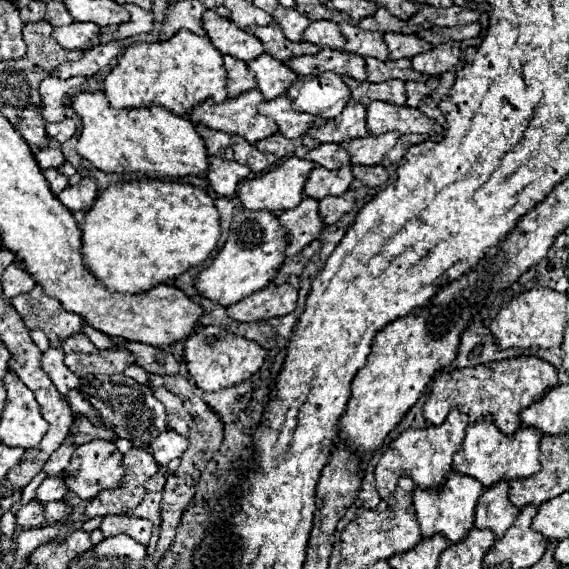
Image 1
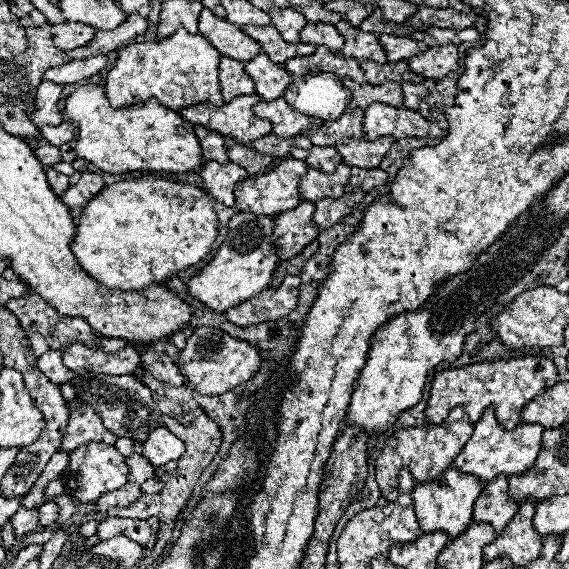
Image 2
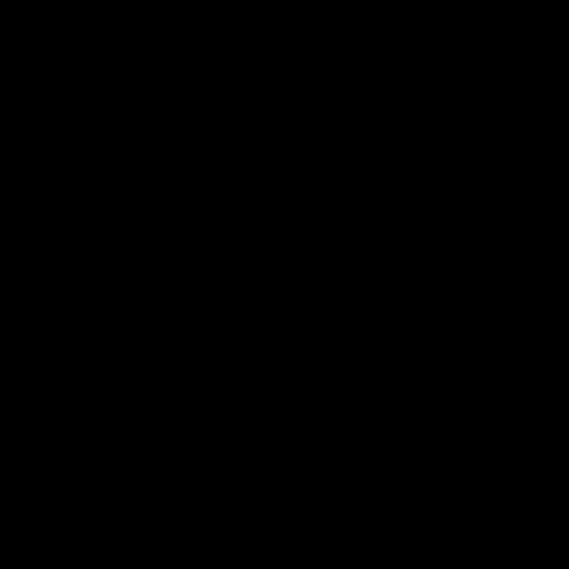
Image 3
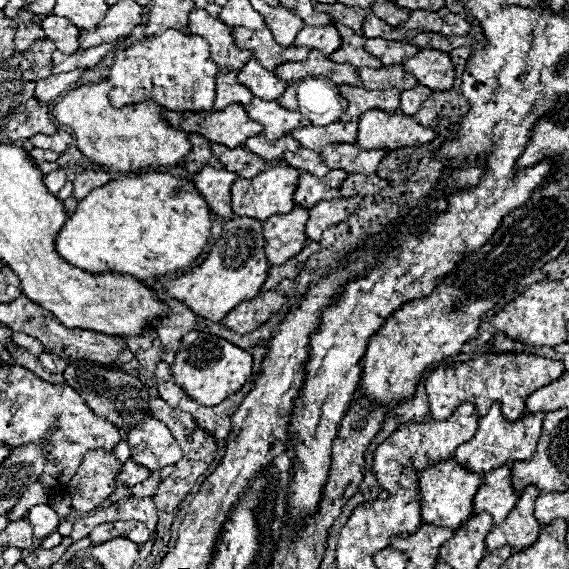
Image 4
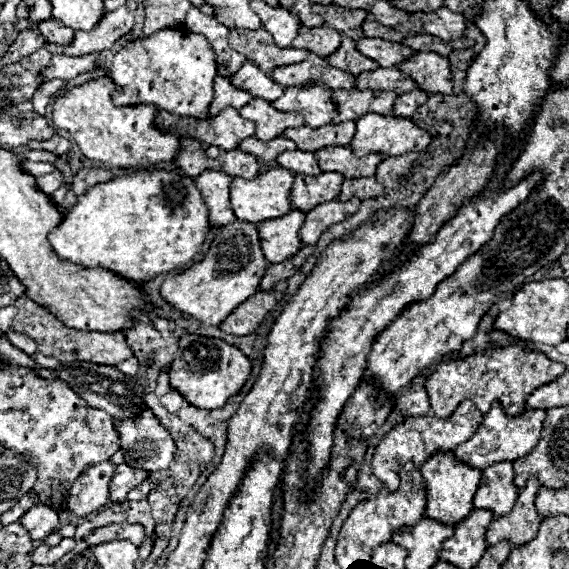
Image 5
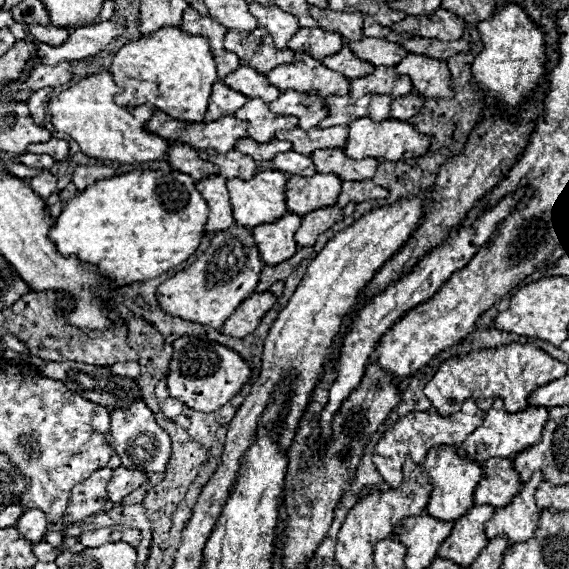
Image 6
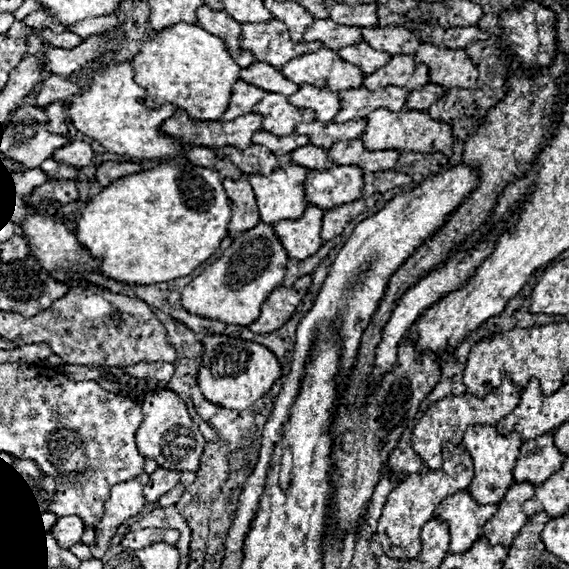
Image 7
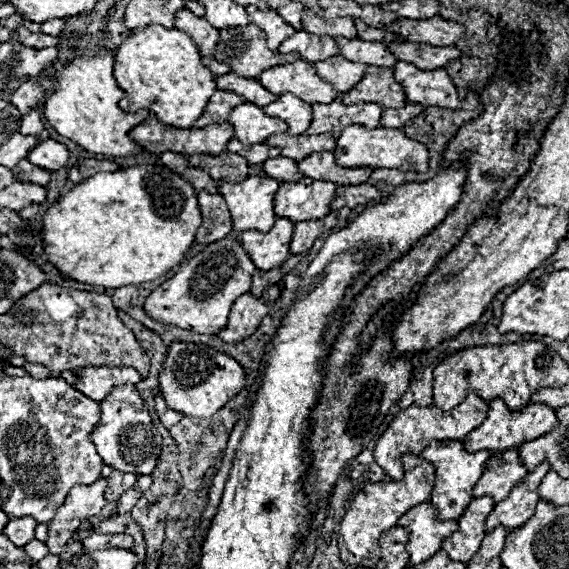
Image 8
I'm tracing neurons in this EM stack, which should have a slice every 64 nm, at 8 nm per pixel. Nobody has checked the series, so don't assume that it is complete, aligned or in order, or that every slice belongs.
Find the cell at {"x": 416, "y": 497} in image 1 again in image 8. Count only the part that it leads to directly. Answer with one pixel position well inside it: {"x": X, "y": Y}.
{"x": 457, "y": 475}

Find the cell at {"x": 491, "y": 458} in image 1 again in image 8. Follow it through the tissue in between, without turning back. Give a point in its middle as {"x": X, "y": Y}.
{"x": 504, "y": 429}

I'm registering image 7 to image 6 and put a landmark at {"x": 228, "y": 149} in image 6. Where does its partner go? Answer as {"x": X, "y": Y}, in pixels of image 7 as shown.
{"x": 252, "y": 143}

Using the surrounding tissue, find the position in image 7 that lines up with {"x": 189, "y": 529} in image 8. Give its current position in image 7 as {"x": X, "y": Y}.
{"x": 230, "y": 524}

